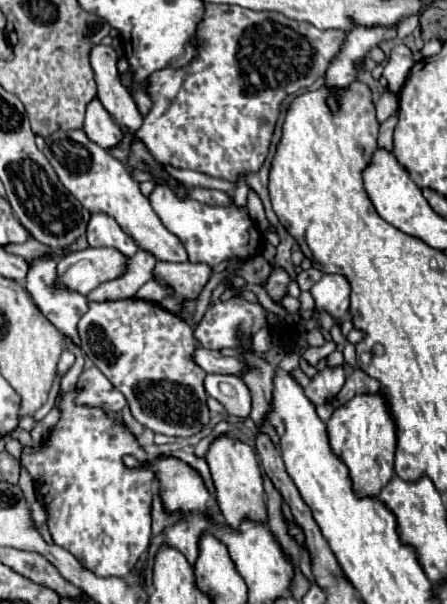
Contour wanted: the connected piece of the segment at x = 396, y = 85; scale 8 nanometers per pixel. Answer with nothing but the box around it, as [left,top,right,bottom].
[383,45,413,93]

